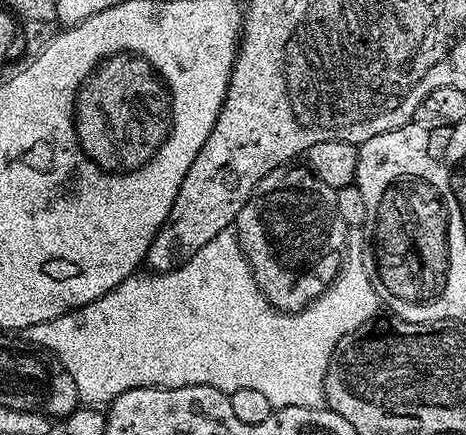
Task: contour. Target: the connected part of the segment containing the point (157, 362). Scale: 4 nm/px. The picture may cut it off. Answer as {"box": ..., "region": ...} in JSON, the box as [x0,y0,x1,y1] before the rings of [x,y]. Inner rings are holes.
{"box":[22,228,381,409],"region":[[[232,228],[222,230],[222,234],[214,234],[198,254],[188,257],[185,264],[178,265],[169,272],[158,272],[140,276],[133,274],[121,282],[117,288],[110,290],[102,298],[90,302],[81,308],[75,308],[73,312],[62,314],[53,320],[38,322],[38,326],[30,326],[23,329],[22,336],[29,345],[51,354],[56,363],[63,366],[68,371],[70,378],[74,378],[74,386],[78,386],[78,394],[81,401],[88,406],[107,406],[113,400],[118,399],[126,390],[135,388],[181,388],[182,386],[214,386],[218,390],[231,394],[243,387],[251,390],[258,390],[272,404],[273,409],[293,408],[302,406],[303,408],[323,408],[324,402],[324,379],[326,378],[326,366],[334,346],[346,334],[350,334],[358,326],[368,323],[377,315],[376,308],[381,307],[380,297],[376,295],[374,286],[370,282],[370,274],[366,274],[366,262],[364,261],[364,233],[358,228],[349,228],[348,246],[344,250],[344,262],[340,266],[340,272],[336,275],[332,285],[321,294],[317,300],[312,300],[301,312],[280,312],[267,300],[250,270],[248,260],[240,248],[240,243]]]}

